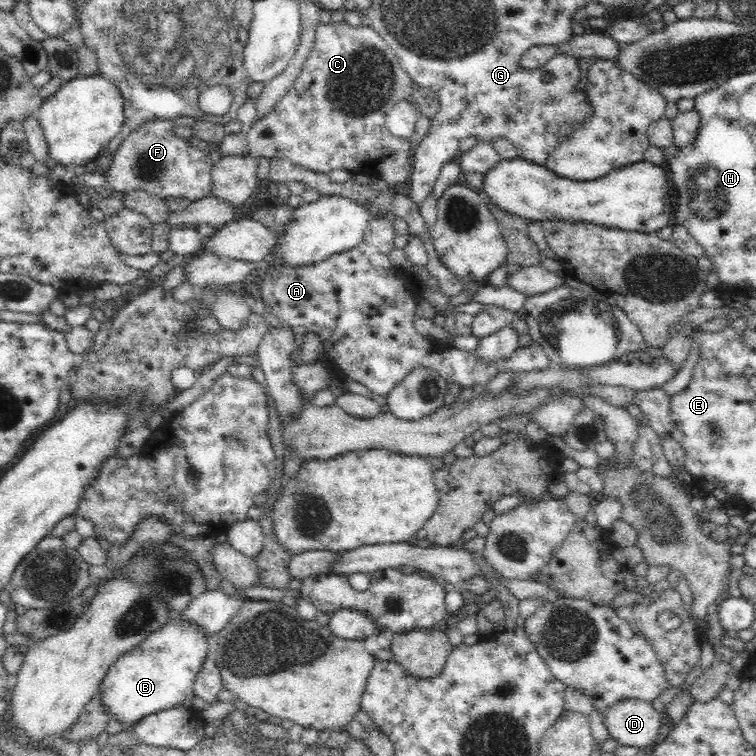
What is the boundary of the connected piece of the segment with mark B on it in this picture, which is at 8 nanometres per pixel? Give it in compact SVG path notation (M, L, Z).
M172 619L172 622L164 624L164 628L148 634L148 637L144 638L144 641L140 642L139 646L128 650L114 662L113 666L110 666L99 689L103 707L108 710L111 719L125 722L123 723L125 728L130 728L135 722L150 716L150 714L175 708L183 704L186 698L188 699L193 695L196 674L200 673L207 657L207 634L196 626L189 626L189 623L185 622L184 619Z

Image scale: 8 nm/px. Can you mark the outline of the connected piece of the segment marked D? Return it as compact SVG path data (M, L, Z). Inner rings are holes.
M634 698L616 702L604 712L603 723L609 736L624 747L650 750L661 738L662 717L650 703Z

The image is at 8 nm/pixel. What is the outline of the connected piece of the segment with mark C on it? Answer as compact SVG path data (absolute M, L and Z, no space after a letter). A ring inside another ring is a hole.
M342 23L316 24L314 46L302 64L299 75L284 96L275 102L270 113L256 119L247 127L248 151L253 158L286 158L307 170L327 174L333 170L348 170L354 175L368 175L384 180L389 188L407 183L412 170L410 138L396 137L390 133L385 116L401 100L410 99L417 88L415 82L399 63L394 51L372 28L352 27Z

